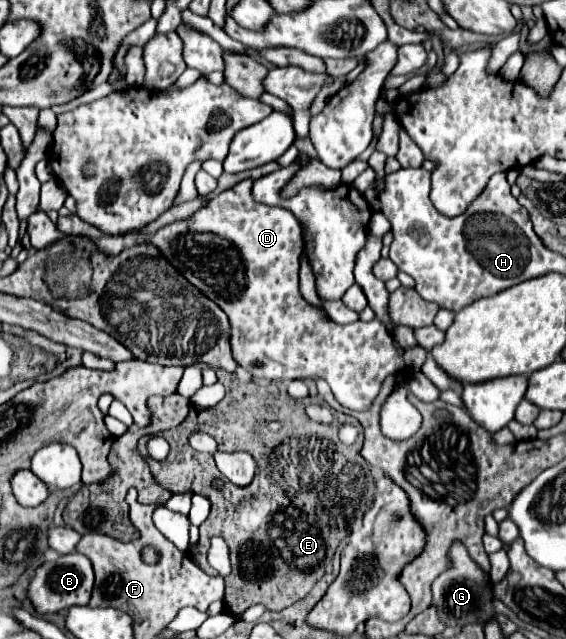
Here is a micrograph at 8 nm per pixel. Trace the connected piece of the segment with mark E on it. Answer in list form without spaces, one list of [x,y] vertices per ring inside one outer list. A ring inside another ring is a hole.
[[[218,370],[218,380],[226,386],[226,396],[222,402],[218,402],[214,408],[208,410],[198,410],[196,406],[192,406],[188,418],[178,428],[158,434],[166,438],[170,444],[170,454],[166,456],[164,462],[156,462],[146,452],[146,438],[138,442],[138,450],[140,454],[144,454],[160,486],[168,488],[170,492],[194,492],[210,498],[212,512],[208,520],[200,526],[200,542],[192,550],[192,556],[206,556],[212,536],[222,536],[228,542],[230,558],[232,558],[232,574],[224,578],[226,610],[234,616],[242,616],[250,606],[262,604],[268,612],[278,612],[302,600],[310,592],[310,588],[324,576],[326,566],[332,562],[332,556],[340,544],[340,538],[348,534],[350,524],[354,520],[360,520],[372,504],[374,480],[368,462],[360,456],[360,448],[364,440],[362,428],[360,424],[354,424],[358,428],[358,436],[352,444],[344,444],[338,432],[344,422],[352,424],[352,418],[346,420],[348,416],[336,412],[330,424],[316,422],[306,414],[308,404],[304,400],[292,400],[284,384],[240,382],[236,374],[230,374],[226,370]],[[268,420],[278,420],[282,424],[280,432],[270,432],[266,428]],[[204,424],[210,424],[210,436],[218,440],[220,452],[248,452],[256,460],[258,464],[256,476],[248,486],[240,488],[232,484],[224,474],[218,472],[212,454],[200,454],[194,448],[190,448],[188,444],[190,432],[194,432],[196,428],[206,430]]]

